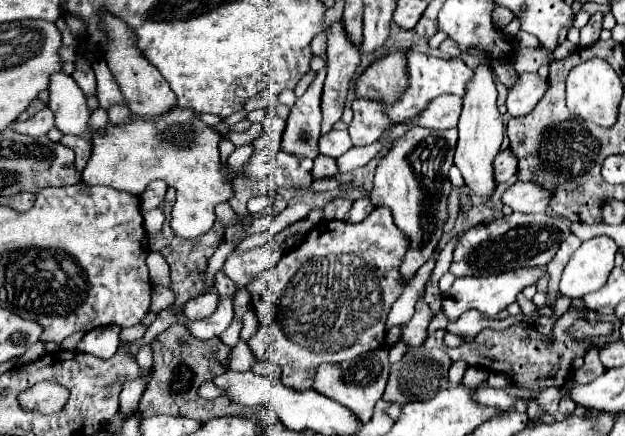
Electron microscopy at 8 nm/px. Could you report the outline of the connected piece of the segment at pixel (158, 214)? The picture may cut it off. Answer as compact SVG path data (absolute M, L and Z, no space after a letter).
M152 209L148 213L142 213L144 229L146 233L156 233L158 229L162 229L162 223L164 223L164 215L160 209Z

